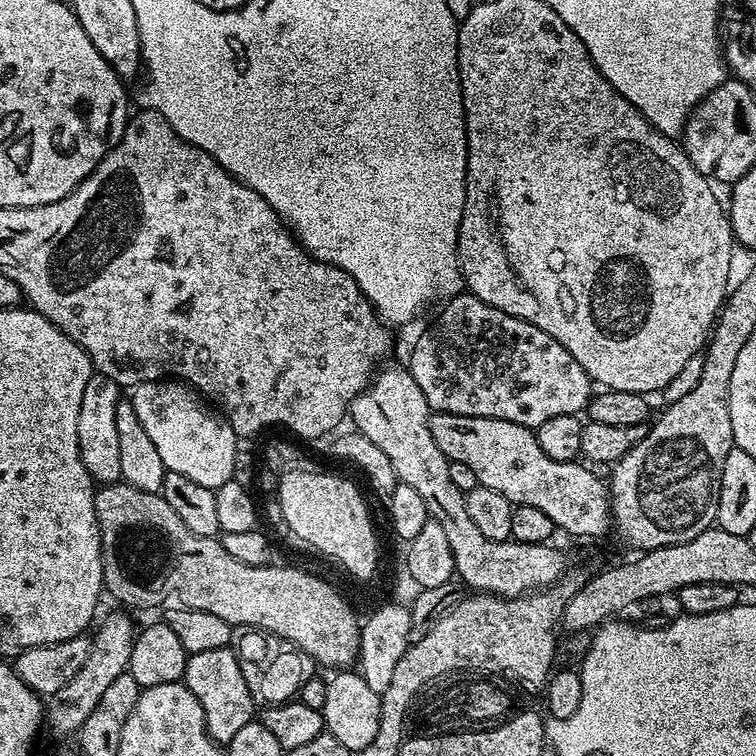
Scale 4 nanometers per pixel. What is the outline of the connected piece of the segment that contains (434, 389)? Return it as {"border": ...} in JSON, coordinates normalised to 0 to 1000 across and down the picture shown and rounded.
{"border":[[[623,389],[599,392],[587,405],[577,425],[552,447],[545,472],[537,478],[540,491],[558,521],[563,521],[573,546],[659,553],[708,569],[722,553],[738,553],[738,548],[761,550],[776,541],[786,519],[783,504],[775,489],[759,479],[759,468],[754,468],[743,452],[733,452],[722,437],[712,437],[712,431],[680,421]]]}

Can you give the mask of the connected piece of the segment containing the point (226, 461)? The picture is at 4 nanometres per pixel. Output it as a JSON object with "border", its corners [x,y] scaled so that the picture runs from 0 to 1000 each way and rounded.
{"border":[[[231,500],[200,503],[188,505],[173,515],[172,532],[177,537],[177,548],[183,548],[183,558],[188,558],[193,574],[204,583],[204,590],[209,595],[210,603],[214,604],[221,623],[242,627],[245,632],[253,632],[254,636],[262,638],[262,643],[272,643],[282,648],[291,646],[300,635],[307,634],[315,581],[312,570],[303,563],[300,556],[284,538],[271,533],[258,513]]]}

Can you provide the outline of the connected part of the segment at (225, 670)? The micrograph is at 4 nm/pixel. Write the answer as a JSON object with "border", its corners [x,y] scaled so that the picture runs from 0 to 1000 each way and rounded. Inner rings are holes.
{"border":[[[306,856],[253,864],[241,903],[262,923],[272,950],[272,966],[292,987],[299,987],[304,976],[340,946],[341,933],[333,925],[331,907],[325,907],[325,897],[320,897],[320,881],[315,881],[315,870]]]}

